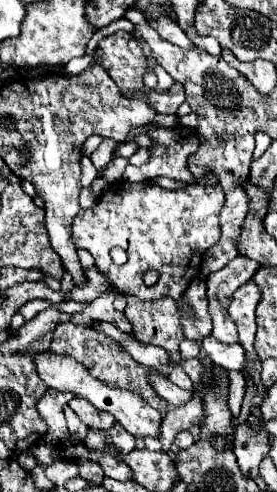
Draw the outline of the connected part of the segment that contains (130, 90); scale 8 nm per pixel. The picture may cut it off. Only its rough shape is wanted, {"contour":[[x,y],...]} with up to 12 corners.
{"contour":[[132,33],[98,43],[100,65],[124,95],[142,87],[146,55]]}

